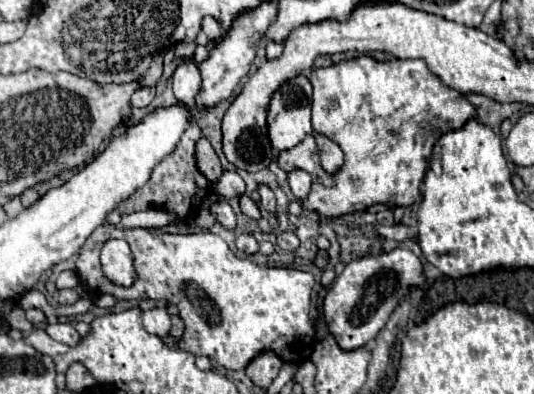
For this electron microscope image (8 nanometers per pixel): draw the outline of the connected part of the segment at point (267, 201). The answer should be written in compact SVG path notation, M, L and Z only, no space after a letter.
M260 185L258 193L260 193L260 205L262 205L262 209L266 209L266 211L270 211L270 213L276 215L276 197L274 197L274 193L270 191L270 187Z

